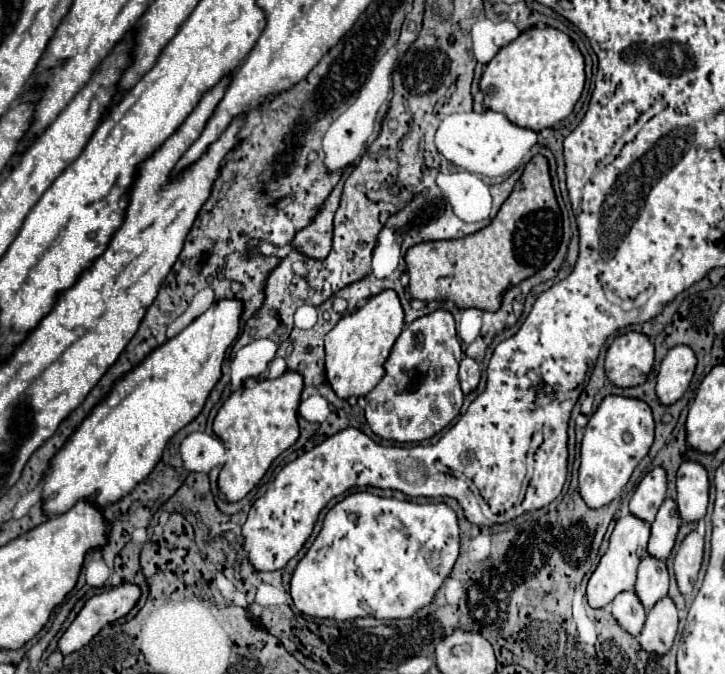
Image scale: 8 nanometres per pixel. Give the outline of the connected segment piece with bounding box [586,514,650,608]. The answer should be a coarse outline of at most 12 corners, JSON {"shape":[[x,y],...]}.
{"shape":[[628,514],[586,586],[588,604],[606,608],[634,590],[650,526]]}

